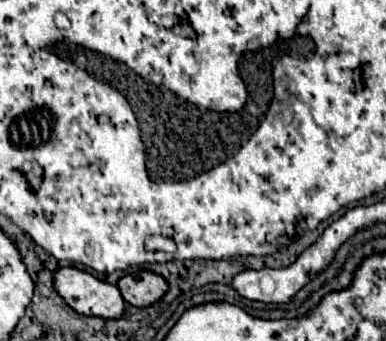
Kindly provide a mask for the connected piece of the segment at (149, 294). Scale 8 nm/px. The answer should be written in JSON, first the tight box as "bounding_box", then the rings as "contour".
{"bounding_box":[118,270,168,308],"contour":[[[144,270],[144,272],[134,272],[124,276],[118,282],[118,288],[128,304],[146,308],[158,302],[168,292],[168,282],[162,276]]]}

